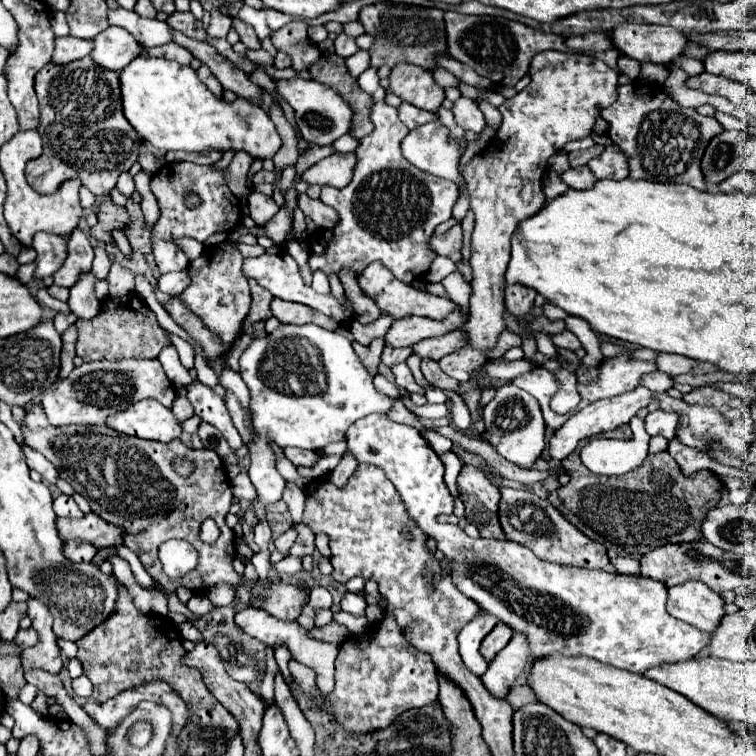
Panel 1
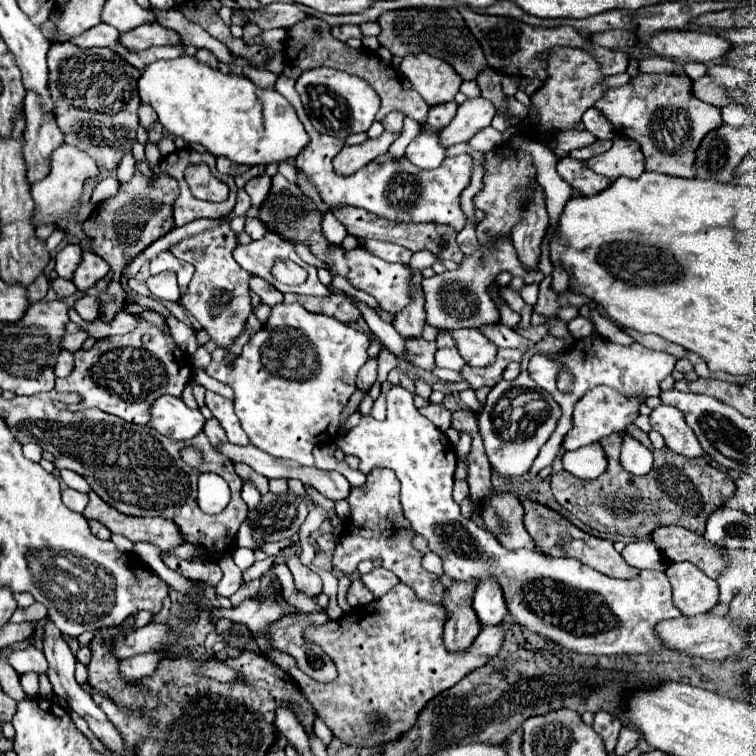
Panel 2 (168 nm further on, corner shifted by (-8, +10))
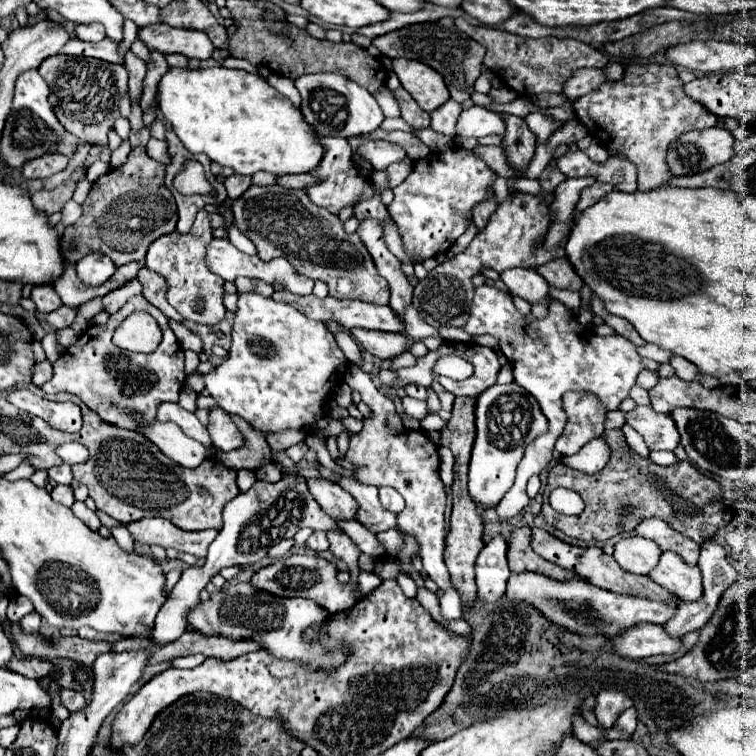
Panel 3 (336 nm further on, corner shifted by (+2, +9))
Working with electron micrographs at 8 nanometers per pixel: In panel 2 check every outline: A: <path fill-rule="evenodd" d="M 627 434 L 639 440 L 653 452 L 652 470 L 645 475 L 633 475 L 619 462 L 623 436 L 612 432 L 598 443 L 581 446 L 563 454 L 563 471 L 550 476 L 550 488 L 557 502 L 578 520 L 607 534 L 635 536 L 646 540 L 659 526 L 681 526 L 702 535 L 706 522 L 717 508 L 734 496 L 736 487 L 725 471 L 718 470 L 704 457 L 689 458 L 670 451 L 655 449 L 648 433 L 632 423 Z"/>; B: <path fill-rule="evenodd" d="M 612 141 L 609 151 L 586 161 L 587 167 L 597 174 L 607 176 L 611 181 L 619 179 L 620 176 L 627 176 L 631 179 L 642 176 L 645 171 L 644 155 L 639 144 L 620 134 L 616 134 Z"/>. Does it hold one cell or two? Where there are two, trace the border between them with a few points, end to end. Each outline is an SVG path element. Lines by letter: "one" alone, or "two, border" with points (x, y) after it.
A: two, border (598, 442), (607, 461), (606, 467), (600, 475), (587, 479), (577, 477), (564, 469)
B: one

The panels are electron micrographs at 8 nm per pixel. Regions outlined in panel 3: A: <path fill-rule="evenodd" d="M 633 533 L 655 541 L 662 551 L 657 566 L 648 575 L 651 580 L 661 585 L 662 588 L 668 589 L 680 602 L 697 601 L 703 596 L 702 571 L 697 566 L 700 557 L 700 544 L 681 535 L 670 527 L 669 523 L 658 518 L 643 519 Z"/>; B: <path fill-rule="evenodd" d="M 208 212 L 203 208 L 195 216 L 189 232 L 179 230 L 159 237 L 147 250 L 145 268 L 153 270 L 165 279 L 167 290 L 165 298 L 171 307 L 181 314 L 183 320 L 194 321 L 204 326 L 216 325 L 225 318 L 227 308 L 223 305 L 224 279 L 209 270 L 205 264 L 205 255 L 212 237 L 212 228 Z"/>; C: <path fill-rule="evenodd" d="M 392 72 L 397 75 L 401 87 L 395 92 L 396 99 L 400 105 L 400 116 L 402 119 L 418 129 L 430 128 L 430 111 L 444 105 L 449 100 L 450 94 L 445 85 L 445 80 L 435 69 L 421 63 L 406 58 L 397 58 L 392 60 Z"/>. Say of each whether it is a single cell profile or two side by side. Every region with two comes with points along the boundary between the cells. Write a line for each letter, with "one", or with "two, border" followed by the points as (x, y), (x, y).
A: two, border (662, 551), (669, 550), (675, 552), (688, 564), (696, 565)
B: one
C: two, border (401, 87), (420, 108), (429, 112)

